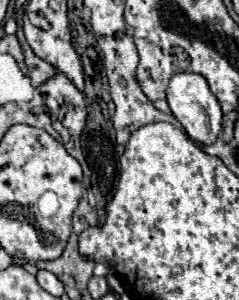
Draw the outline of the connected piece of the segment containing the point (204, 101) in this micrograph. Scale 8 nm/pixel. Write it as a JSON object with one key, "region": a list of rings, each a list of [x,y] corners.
{"region":[[[194,72],[174,74],[170,80],[170,86],[166,90],[166,100],[168,100],[172,114],[182,124],[182,128],[186,130],[186,134],[192,142],[202,144],[202,146],[216,142],[218,134],[222,132],[222,108],[220,108],[216,96],[210,92],[204,76],[194,74]]]}

